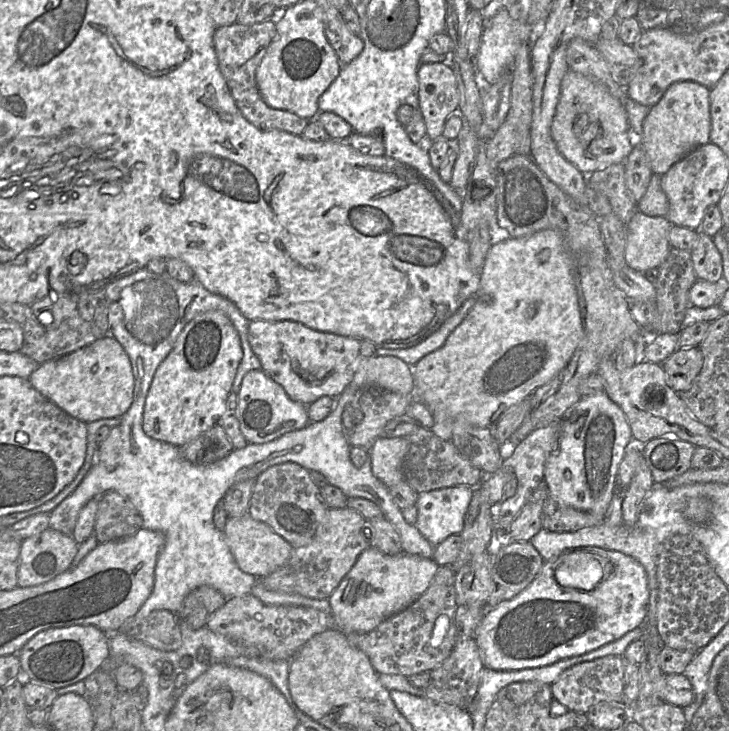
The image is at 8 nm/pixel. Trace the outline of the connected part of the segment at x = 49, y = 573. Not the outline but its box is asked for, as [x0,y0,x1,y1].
[17,528,79,586]

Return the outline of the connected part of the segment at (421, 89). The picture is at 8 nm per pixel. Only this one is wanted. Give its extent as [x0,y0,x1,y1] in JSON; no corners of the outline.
[418,62,459,141]

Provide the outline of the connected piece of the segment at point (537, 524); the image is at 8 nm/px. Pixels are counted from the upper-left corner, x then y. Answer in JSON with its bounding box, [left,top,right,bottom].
[507,483,548,542]

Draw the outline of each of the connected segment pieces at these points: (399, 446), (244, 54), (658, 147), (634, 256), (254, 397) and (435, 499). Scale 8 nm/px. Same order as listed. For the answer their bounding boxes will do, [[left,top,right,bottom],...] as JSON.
[[370,437,408,488],[213,19,309,135],[638,81,710,176],[624,211,671,273],[237,370,310,443],[416,486,474,546]]

